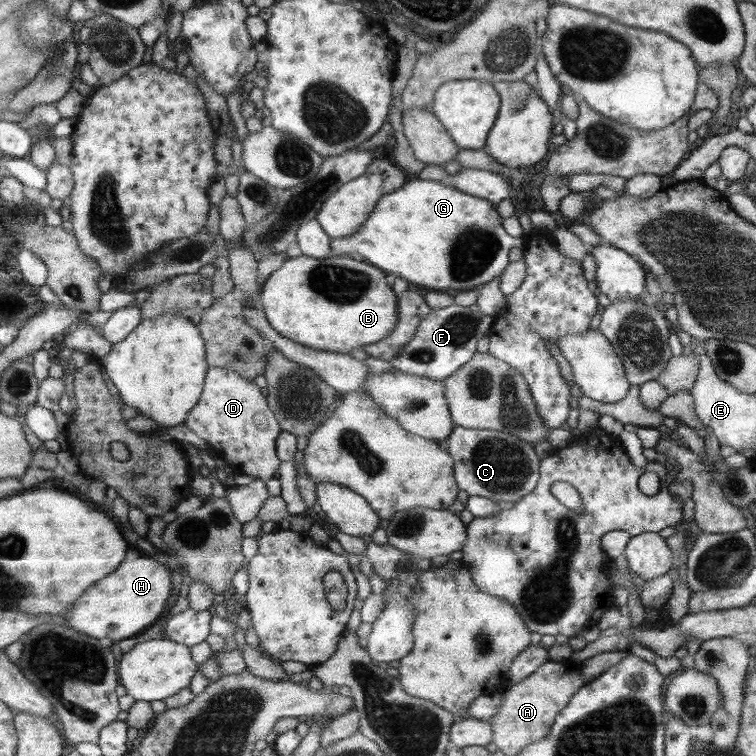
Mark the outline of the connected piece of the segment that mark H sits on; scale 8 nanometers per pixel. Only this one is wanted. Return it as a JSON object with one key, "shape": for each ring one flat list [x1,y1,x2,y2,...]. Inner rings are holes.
{"shape":[[141,555,132,561,122,561,115,571,95,582,72,604,66,612,66,624,82,635,92,638,123,640,134,638,134,634,152,626,152,623,167,608,167,600,172,592,170,569,164,561,154,556]]}

